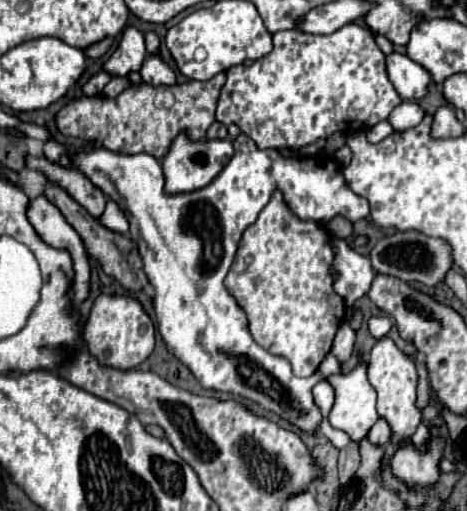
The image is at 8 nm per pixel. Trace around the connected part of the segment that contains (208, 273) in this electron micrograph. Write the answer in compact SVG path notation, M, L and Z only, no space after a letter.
M239 133L239 137L233 141L233 147L235 147L235 155L227 163L227 167L219 173L219 177L215 177L215 181L211 181L203 189L197 189L193 193L181 193L181 195L163 193L163 179L157 177L157 175L163 175L161 163L147 153L119 155L103 147L97 147L91 153L73 153L73 161L75 161L75 167L81 173L85 173L93 185L97 185L107 197L111 197L123 209L129 221L131 241L137 245L139 255L143 259L145 275L155 289L153 307L155 307L156 323L165 341L165 347L181 363L187 365L187 369L195 375L195 379L201 383L203 389L233 393L243 399L249 399L261 405L265 411L271 411L281 419L293 423L305 435L315 435L319 431L323 415L321 415L321 409L313 403L311 389L317 383L317 379L323 379L323 373L319 371L307 379L301 379L293 375L291 363L285 357L271 355L261 345L257 345L255 339L251 337L247 317L243 315L235 297L229 295L229 291L225 289L223 279L233 263L241 233L245 231L245 227L255 223L259 211L269 203L269 197L275 189L283 191L287 205L297 217L315 219L319 223L323 221L327 223L339 213L351 223L355 223L369 215L369 203L367 199L355 195L347 187L347 183L343 181L343 173L333 159L325 159L325 157L285 159L275 149L261 151L243 133Z

